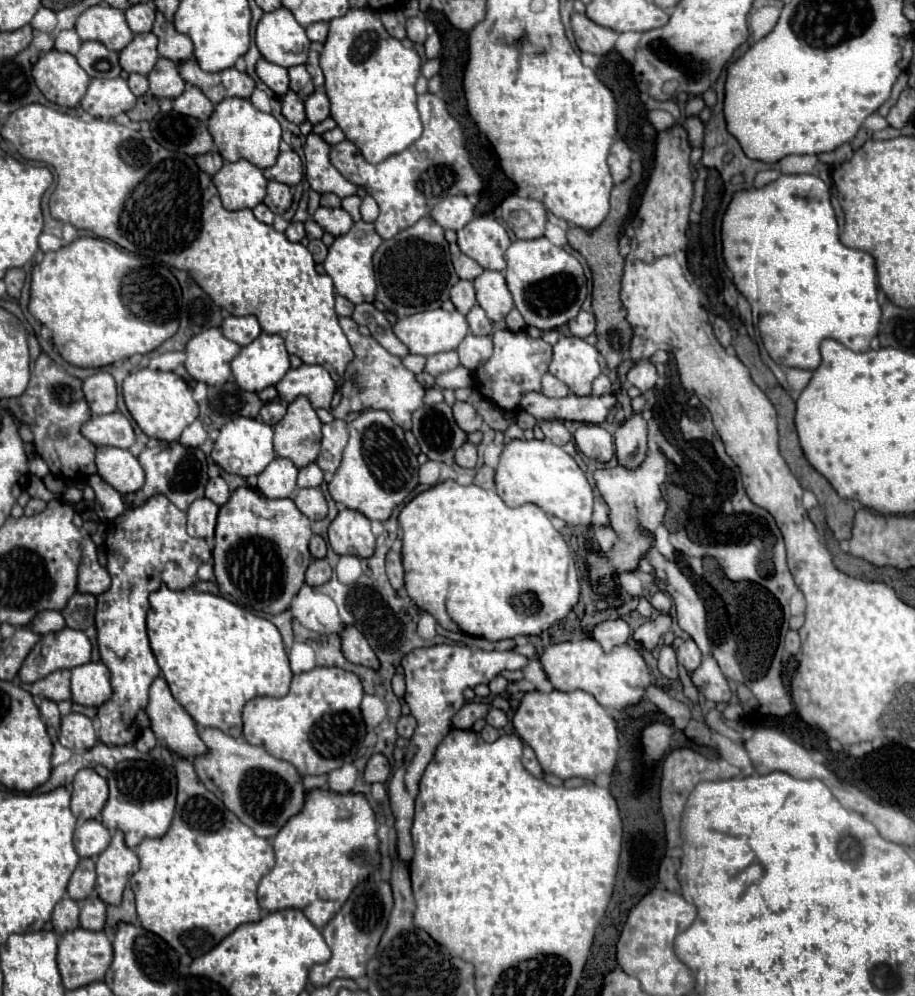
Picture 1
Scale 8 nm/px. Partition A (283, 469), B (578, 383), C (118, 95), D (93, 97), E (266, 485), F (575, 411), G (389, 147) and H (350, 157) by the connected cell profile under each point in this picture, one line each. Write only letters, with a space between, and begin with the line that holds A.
A E
B
C D
F
G
H

